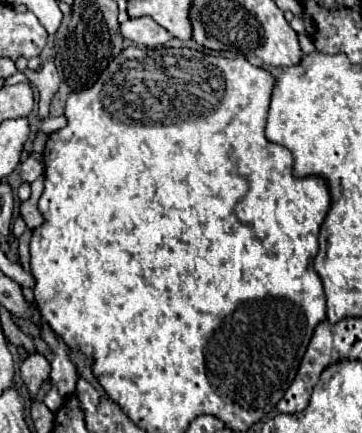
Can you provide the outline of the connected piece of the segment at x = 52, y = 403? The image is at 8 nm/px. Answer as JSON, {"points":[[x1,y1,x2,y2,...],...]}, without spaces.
{"points":[[52,383,49,393,45,396,43,403,52,411,57,412,64,403,63,397,59,394,55,383]]}

